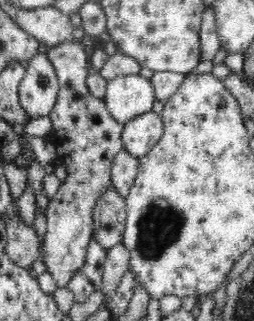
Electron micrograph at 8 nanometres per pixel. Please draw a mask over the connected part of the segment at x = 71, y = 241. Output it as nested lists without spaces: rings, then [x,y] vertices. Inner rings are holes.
[[[74,41],[49,48],[46,53],[54,66],[60,86],[55,106],[48,116],[52,121],[54,138],[56,136],[57,139],[59,138],[54,142],[57,157],[61,156],[61,164],[64,164],[68,175],[47,206],[45,212],[46,233],[42,242],[41,254],[45,256],[44,262],[48,269],[47,272],[55,279],[59,288],[68,287],[74,276],[73,273],[85,265],[88,244],[94,234],[92,217],[94,204],[101,193],[112,186],[111,164],[115,155],[124,150],[123,141],[121,141],[123,124],[111,116],[103,99],[94,97],[89,92],[86,83],[90,63],[87,50],[88,48],[84,47],[82,41]]]

